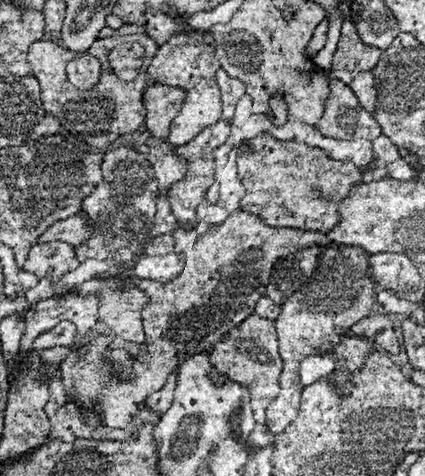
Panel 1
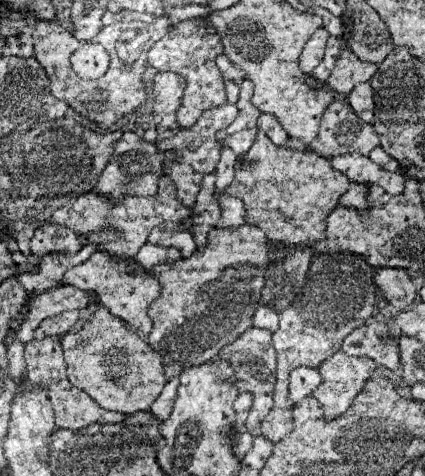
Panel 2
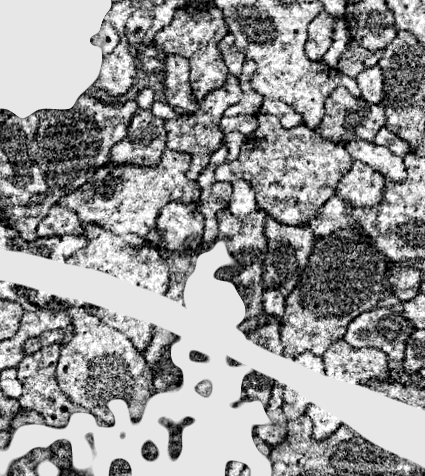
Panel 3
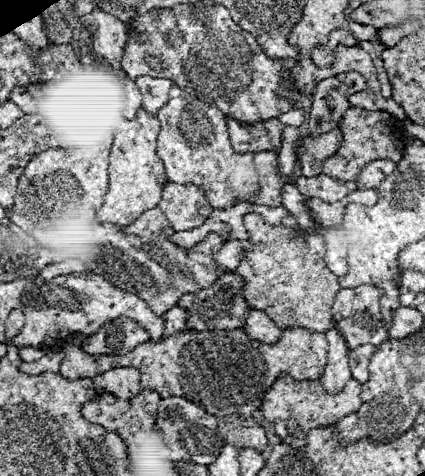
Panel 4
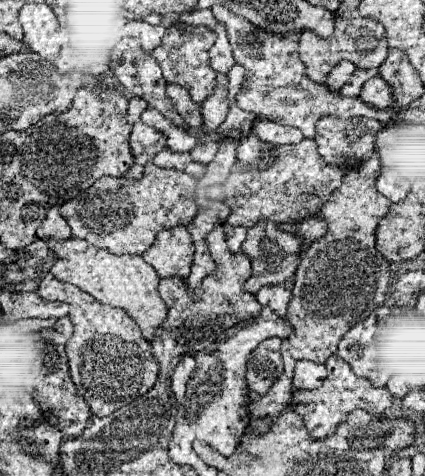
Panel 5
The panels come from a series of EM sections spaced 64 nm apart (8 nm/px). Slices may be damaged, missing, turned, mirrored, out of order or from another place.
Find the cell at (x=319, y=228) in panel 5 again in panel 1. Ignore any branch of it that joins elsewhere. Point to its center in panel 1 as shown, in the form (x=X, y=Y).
(x=390, y=217)

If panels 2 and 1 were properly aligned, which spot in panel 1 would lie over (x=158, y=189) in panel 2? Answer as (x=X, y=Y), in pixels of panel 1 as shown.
(x=154, y=202)

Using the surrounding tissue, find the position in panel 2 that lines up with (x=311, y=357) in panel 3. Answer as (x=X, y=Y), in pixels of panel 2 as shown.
(x=307, y=369)

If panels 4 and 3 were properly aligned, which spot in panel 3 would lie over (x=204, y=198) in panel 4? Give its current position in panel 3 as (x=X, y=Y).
(x=180, y=207)

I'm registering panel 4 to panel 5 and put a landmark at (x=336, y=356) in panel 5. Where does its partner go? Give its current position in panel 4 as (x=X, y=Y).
(x=157, y=400)

